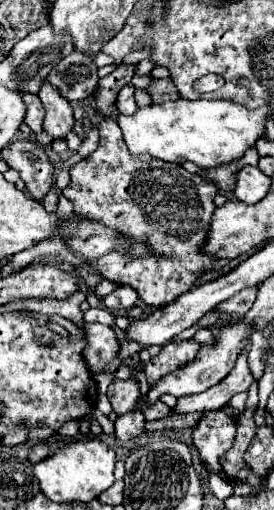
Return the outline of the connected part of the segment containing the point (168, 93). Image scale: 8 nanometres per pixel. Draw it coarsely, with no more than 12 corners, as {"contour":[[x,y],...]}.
{"contour":[[171,78],[155,80],[147,88],[155,104],[177,100]]}

